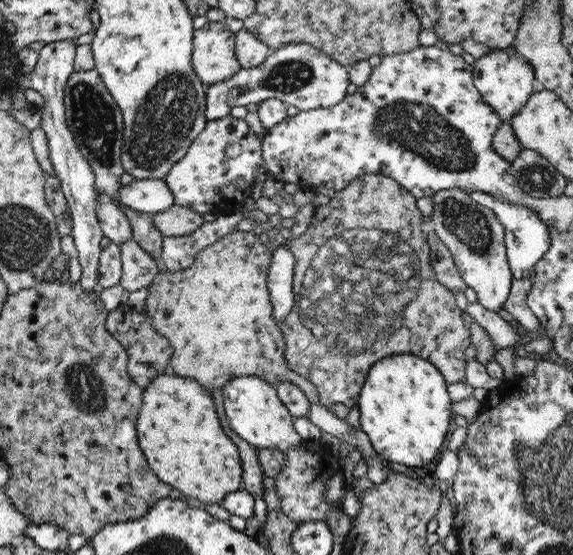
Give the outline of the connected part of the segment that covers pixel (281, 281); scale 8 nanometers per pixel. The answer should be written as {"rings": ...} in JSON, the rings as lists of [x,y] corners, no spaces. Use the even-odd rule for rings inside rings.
{"rings":[[[285,244],[276,247],[267,267],[267,290],[275,324],[279,324],[294,304],[291,290],[293,268],[293,254],[285,248]]]}

